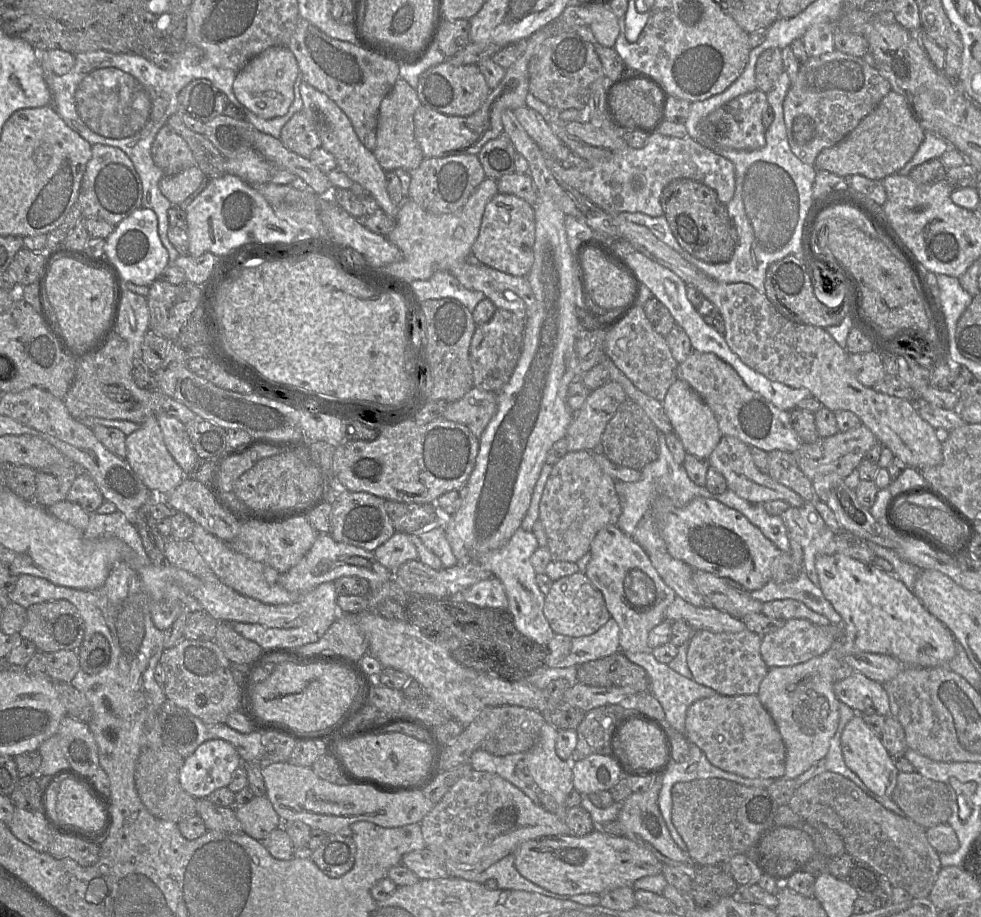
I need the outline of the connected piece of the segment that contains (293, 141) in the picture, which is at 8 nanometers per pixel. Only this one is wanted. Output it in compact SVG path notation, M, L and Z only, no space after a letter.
M303 110L295 113L282 127L279 139L287 149L306 158L321 147L320 138Z

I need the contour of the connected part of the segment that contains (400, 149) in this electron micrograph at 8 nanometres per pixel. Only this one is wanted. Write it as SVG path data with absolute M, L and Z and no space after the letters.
M400 77L381 101L377 119L376 147L373 154L385 172L393 172L395 169L411 172L424 160L424 155L415 139L413 123L414 113L420 106L416 90Z

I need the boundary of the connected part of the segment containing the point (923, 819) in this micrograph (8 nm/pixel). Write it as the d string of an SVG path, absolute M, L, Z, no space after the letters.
M899 772L891 799L924 829L947 823L952 814L948 787L917 772Z

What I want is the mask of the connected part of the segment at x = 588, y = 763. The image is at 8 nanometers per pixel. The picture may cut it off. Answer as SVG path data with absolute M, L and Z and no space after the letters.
M593 754L572 763L572 786L582 795L589 796L599 791L610 791L623 776L616 758Z

